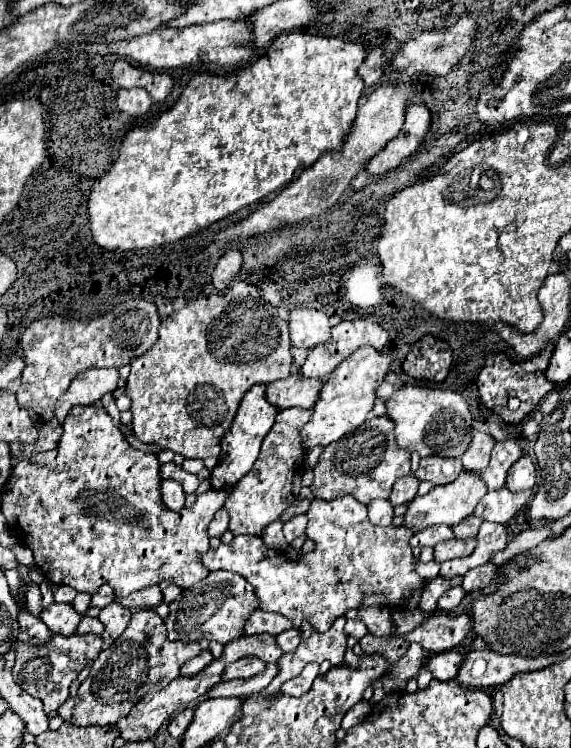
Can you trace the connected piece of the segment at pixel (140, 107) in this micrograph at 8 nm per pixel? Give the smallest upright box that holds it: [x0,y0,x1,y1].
[116,88,152,116]

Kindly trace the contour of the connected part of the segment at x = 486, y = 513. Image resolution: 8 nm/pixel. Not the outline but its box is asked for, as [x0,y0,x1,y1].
[474,486,532,522]

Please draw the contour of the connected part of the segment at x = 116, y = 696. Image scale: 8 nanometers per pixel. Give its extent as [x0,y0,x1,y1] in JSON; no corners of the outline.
[58,610,202,726]

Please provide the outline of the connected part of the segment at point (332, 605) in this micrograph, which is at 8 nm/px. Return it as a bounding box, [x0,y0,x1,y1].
[202,496,426,632]

